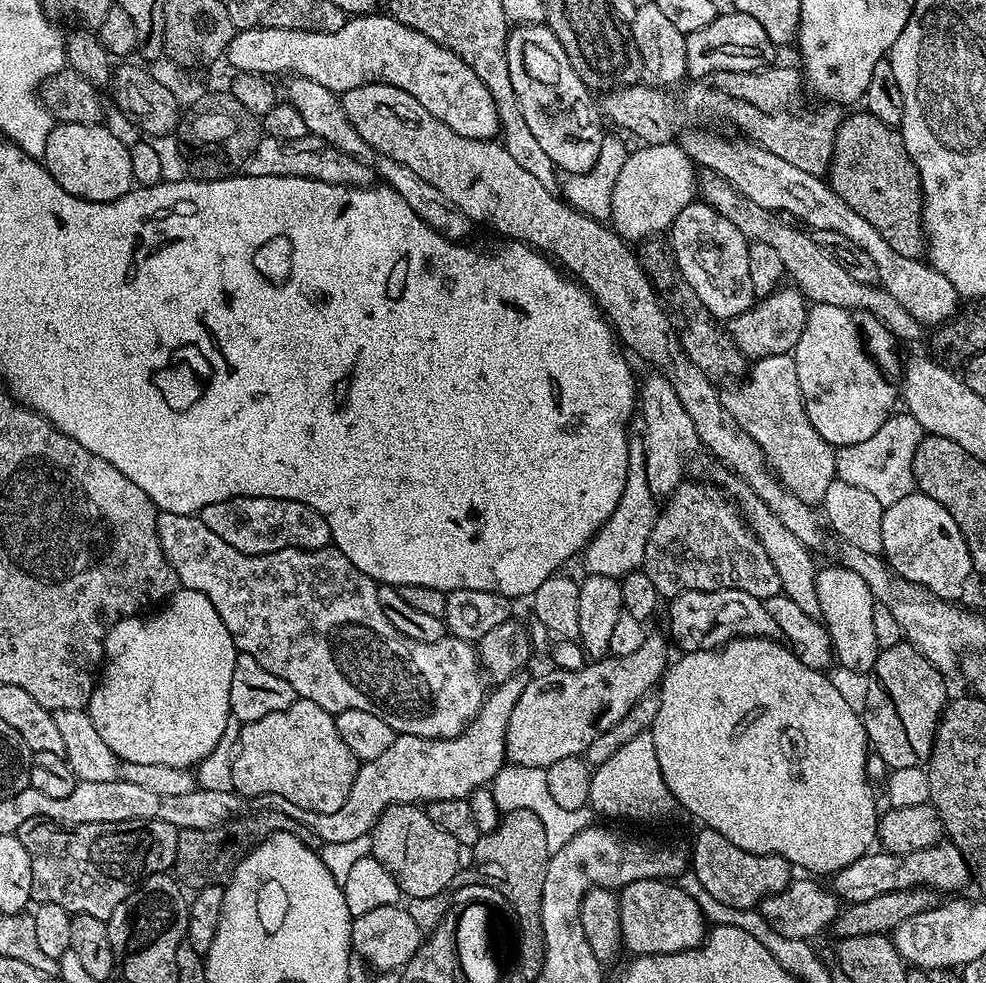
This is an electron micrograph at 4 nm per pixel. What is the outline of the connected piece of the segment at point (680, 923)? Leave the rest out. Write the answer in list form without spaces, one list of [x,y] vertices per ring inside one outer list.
[[[639,880],[619,889],[620,939],[633,957],[657,956],[699,948],[706,939],[706,921],[698,902],[667,880]]]

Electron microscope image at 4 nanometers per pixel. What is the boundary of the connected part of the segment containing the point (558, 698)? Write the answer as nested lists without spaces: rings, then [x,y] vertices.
[[[645,635],[634,654],[609,654],[585,663],[577,672],[556,668],[529,679],[506,726],[507,759],[518,766],[546,769],[562,758],[583,757],[598,734],[622,722],[629,710],[663,680],[669,661],[664,660],[666,640],[660,636]]]

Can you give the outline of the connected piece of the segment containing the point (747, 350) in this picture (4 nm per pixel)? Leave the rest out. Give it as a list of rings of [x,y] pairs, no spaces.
[[[781,286],[769,296],[757,299],[749,312],[731,317],[726,329],[741,355],[753,361],[774,354],[792,354],[806,330],[809,307],[809,301],[805,300],[799,288]]]

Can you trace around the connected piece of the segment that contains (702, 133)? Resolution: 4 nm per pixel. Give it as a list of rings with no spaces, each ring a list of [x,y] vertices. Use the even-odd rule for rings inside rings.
[[[688,130],[683,133],[682,147],[684,153],[701,169],[715,172],[717,176],[730,181],[739,192],[746,194],[746,198],[758,202],[758,206],[783,214],[816,232],[833,232],[842,234],[842,238],[850,238],[850,242],[866,250],[874,266],[878,266],[879,287],[885,288],[890,298],[895,298],[907,313],[918,318],[920,324],[939,326],[957,315],[962,298],[958,290],[954,290],[950,278],[923,259],[902,258],[902,254],[897,254],[890,242],[886,242],[886,238],[882,238],[882,234],[878,234],[878,230],[874,230],[874,226],[870,226],[862,214],[850,210],[850,206],[846,206],[846,202],[834,194],[827,179],[798,170],[798,166],[786,162],[786,158],[770,154],[770,150],[753,144],[747,138],[735,139],[715,136],[712,130]]]

